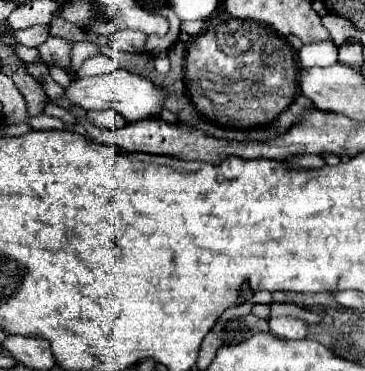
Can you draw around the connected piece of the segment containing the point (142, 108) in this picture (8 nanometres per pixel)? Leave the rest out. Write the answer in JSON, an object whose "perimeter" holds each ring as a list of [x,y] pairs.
{"perimeter":[[[115,69],[113,73],[107,75],[95,75],[95,77],[75,77],[71,81],[71,85],[65,89],[63,97],[51,101],[47,99],[47,103],[55,103],[63,109],[71,109],[81,107],[83,111],[95,111],[95,109],[117,109],[127,123],[133,121],[141,121],[141,119],[149,119],[151,115],[159,113],[163,109],[163,101],[165,101],[167,93],[161,91],[159,87],[155,87],[149,79],[141,77],[141,75],[133,75],[125,69]]]}

